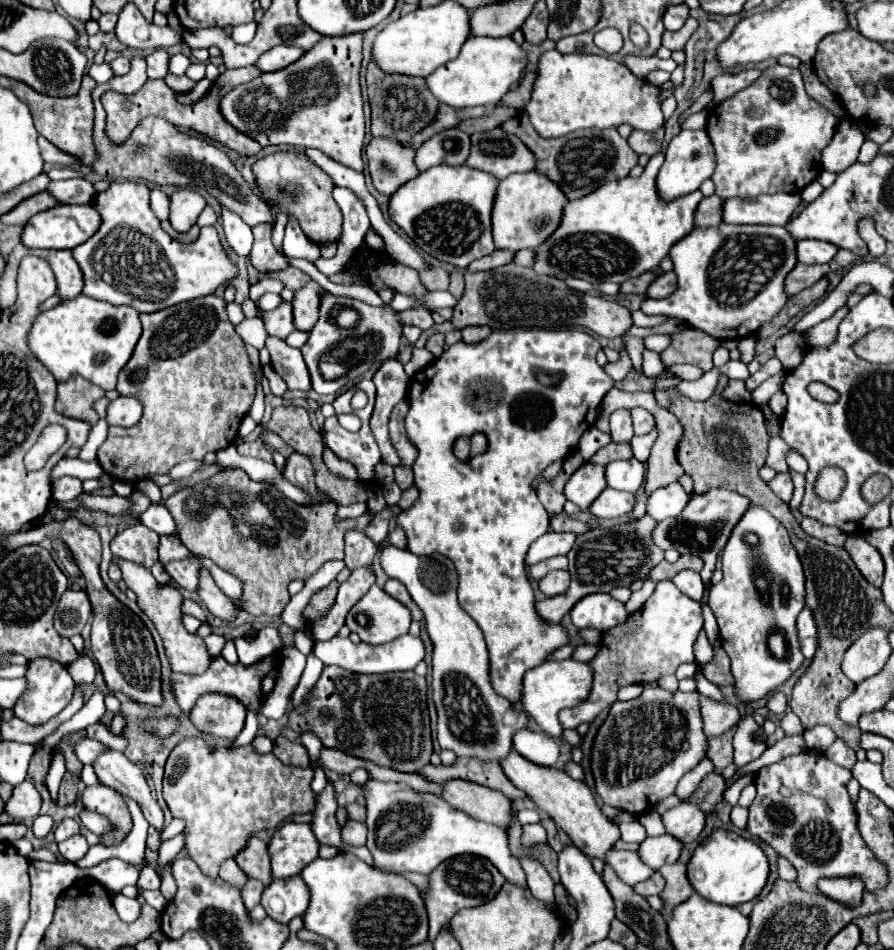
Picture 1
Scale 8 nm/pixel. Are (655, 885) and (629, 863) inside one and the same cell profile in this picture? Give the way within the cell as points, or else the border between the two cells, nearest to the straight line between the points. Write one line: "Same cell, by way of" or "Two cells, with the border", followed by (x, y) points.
Two cells, with the border (633, 886), (636, 886), (638, 883), (641, 883), (642, 881), (645, 881), (646, 879), (652, 877), (655, 871)

